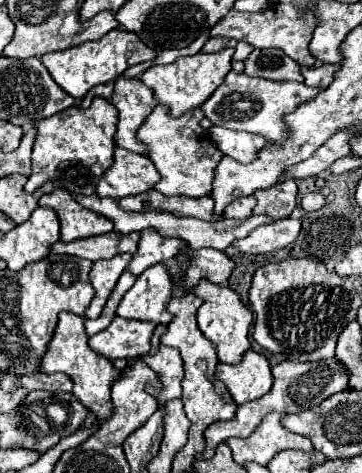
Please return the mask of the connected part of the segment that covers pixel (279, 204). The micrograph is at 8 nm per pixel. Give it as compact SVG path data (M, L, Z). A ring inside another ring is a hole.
M285 180L273 188L257 190L253 196L257 198L253 214L269 214L275 220L287 218L297 204L297 184L295 180Z

